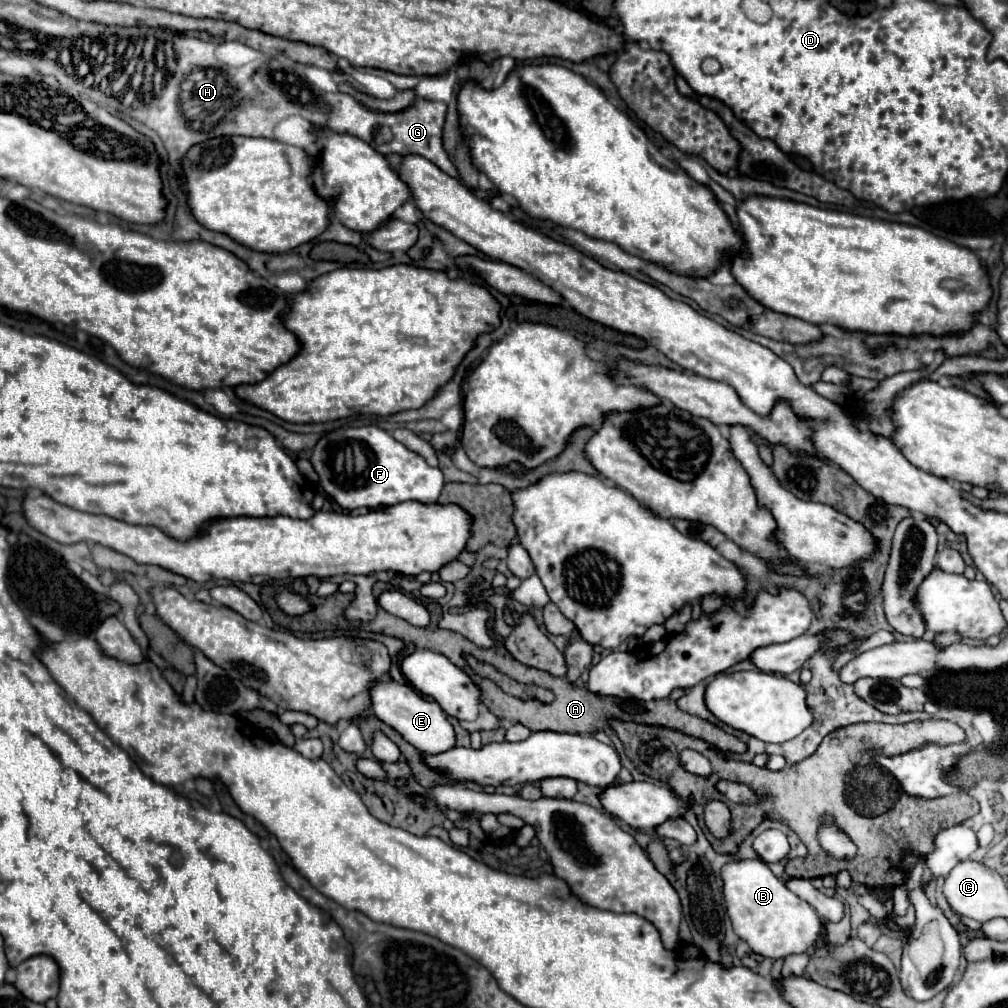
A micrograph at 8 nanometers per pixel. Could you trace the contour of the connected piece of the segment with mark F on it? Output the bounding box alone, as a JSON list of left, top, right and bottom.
[310,425,444,509]

